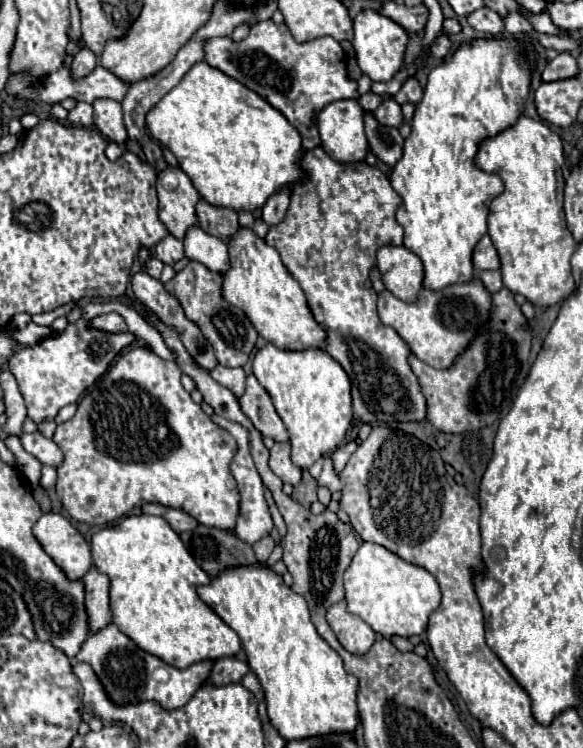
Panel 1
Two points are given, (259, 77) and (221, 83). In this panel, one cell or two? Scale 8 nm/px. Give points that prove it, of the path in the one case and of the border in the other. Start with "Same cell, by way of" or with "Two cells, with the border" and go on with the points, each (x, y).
Two cells, with the border (204, 60), (207, 64), (225, 72), (231, 78), (242, 82), (249, 90), (259, 94), (275, 110), (279, 110), (289, 123)

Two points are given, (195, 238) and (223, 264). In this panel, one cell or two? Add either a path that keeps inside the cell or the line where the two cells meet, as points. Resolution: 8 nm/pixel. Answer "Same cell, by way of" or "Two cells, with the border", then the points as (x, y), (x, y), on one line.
Same cell, by way of (198, 252)

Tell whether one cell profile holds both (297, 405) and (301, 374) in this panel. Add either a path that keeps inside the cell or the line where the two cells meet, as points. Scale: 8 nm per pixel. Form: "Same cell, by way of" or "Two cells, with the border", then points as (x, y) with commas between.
Same cell, by way of (295, 403)

